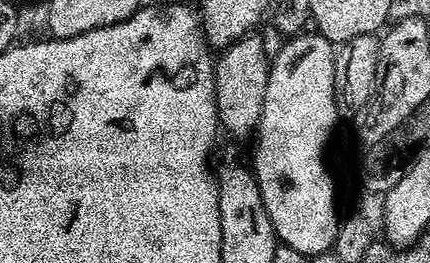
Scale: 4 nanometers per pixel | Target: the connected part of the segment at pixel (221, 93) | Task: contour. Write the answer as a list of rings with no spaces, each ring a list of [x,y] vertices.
[[[260,33],[245,34],[235,44],[224,47],[215,62],[215,100],[220,125],[229,134],[245,138],[254,133],[263,116],[263,100],[267,96],[271,60],[263,52]]]

